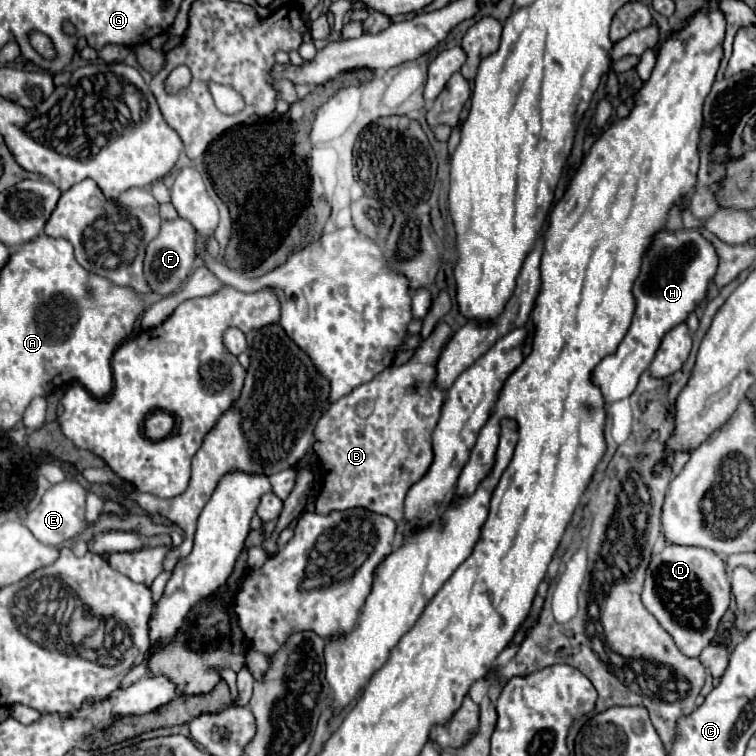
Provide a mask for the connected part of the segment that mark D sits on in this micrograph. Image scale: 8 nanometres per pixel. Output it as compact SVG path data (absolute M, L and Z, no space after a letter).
M666 544L660 554L652 556L652 562L646 568L642 602L656 616L656 620L662 624L662 628L674 638L676 646L686 656L700 656L700 652L714 640L720 618L724 616L728 602L730 602L730 582L728 582L722 558L716 552L700 548L700 546Z

